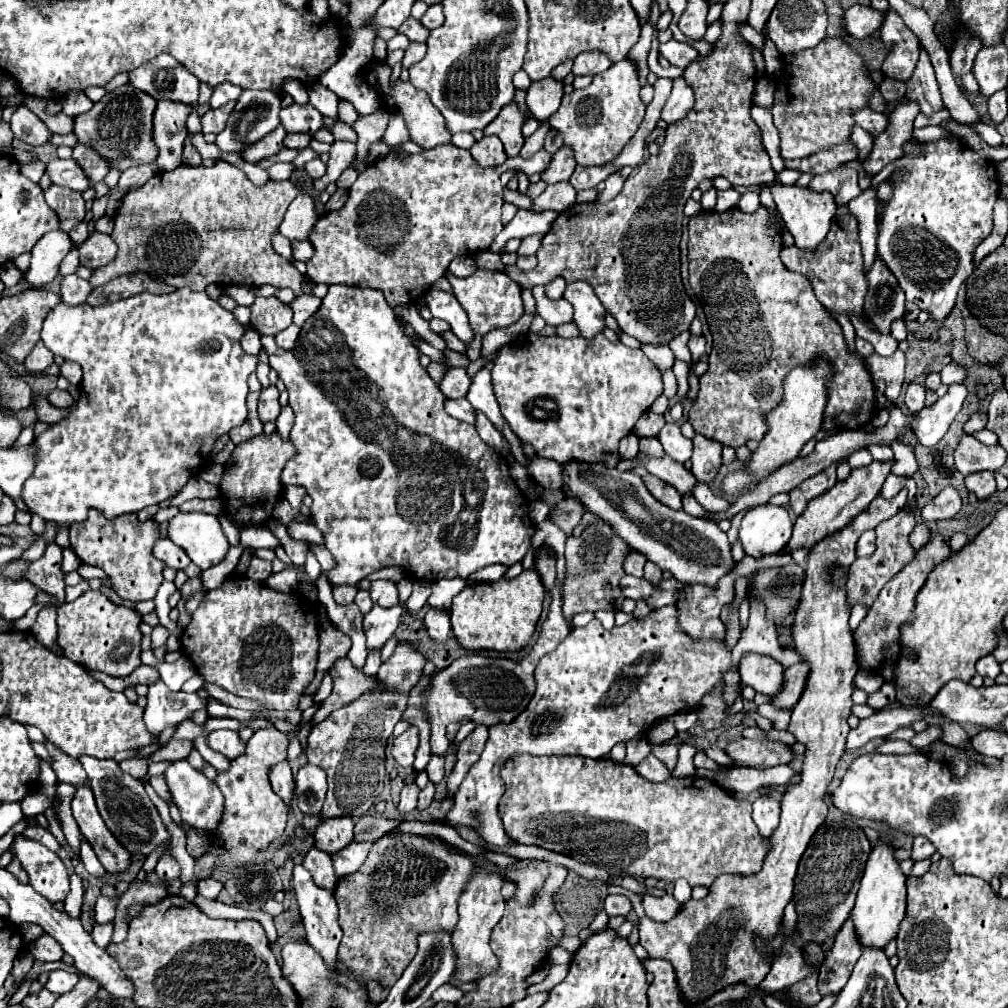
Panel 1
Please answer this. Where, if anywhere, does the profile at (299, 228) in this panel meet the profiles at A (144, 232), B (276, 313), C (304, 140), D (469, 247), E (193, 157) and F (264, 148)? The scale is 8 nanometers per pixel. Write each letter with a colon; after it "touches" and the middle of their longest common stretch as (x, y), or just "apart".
A: touches (286, 211)
B: apart
C: apart
D: touches (312, 228)
E: apart
F: apart

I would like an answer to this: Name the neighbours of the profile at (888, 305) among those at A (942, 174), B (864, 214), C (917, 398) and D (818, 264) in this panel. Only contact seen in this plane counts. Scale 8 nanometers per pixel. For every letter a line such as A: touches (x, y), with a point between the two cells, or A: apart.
A: touches (893, 276)
B: touches (872, 265)
C: apart
D: touches (865, 293)

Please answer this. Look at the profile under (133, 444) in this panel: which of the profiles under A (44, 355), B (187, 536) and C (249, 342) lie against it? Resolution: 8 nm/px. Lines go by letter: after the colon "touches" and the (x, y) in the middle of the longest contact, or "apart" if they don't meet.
A: touches (46, 347)
B: apart
C: touches (242, 347)

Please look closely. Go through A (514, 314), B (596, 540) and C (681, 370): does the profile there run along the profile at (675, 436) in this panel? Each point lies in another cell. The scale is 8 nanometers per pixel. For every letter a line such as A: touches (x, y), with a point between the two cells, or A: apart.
A: apart
B: apart
C: apart

